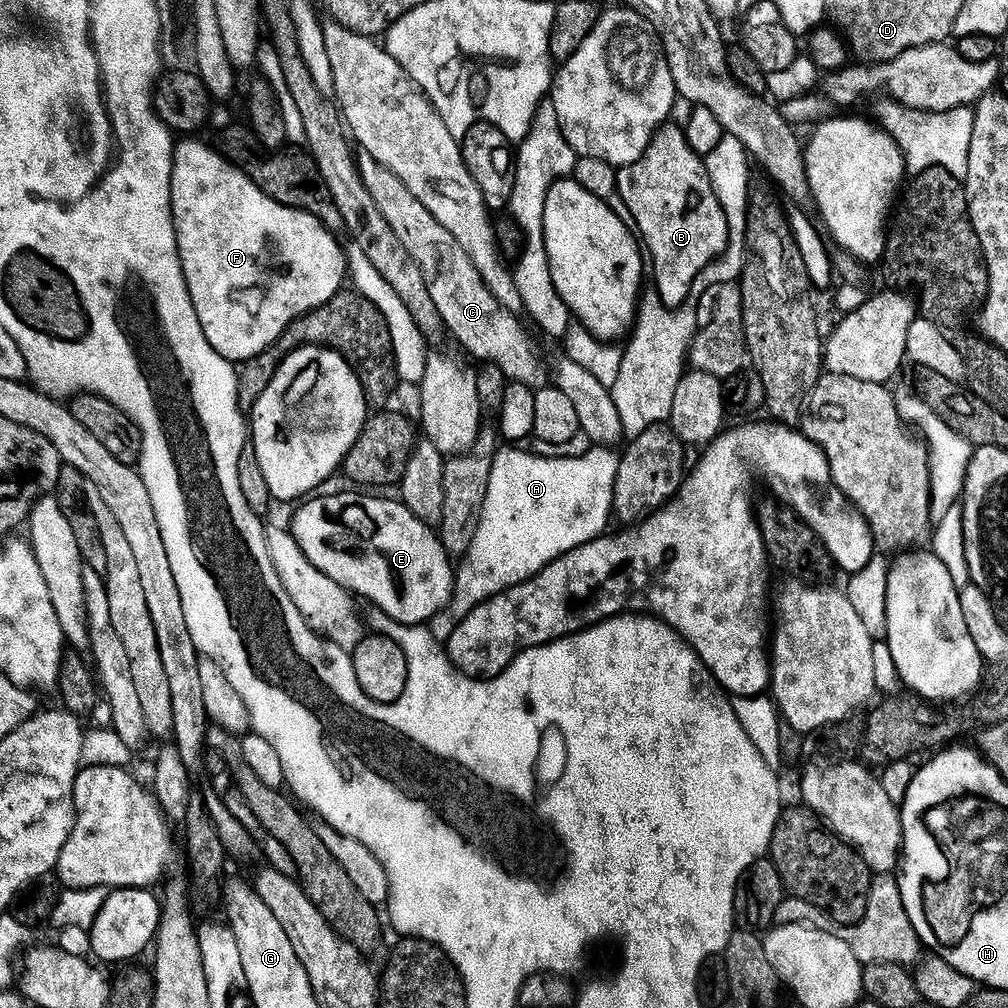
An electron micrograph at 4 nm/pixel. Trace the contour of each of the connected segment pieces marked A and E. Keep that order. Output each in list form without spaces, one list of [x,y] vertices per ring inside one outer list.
[[[596,446],[591,450],[593,452],[585,456],[536,456],[535,451],[528,450],[524,456],[508,456],[508,460],[493,464],[489,480],[492,492],[486,490],[478,522],[484,525],[484,532],[504,532],[504,536],[512,536],[512,548],[528,548],[528,572],[535,576],[562,554],[605,535],[604,523],[613,519],[620,456],[611,447]]]
[[[336,492],[340,500],[309,499],[301,503],[296,512],[296,521],[290,531],[306,558],[318,570],[341,584],[348,593],[365,596],[377,604],[390,620],[403,624],[427,625],[444,607],[451,605],[456,591],[454,561],[448,556],[439,535],[424,525],[399,499],[387,500],[384,496],[359,496],[356,492]]]

